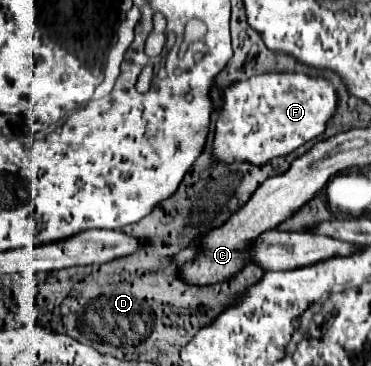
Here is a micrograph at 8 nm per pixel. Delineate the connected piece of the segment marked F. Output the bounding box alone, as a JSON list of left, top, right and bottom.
[212,72,338,166]

